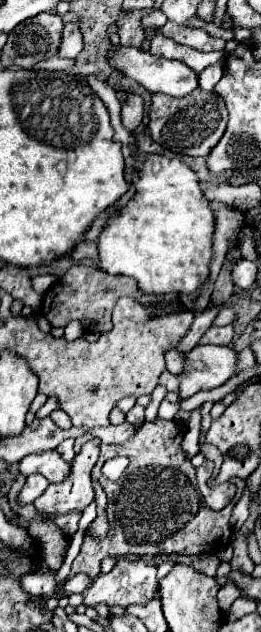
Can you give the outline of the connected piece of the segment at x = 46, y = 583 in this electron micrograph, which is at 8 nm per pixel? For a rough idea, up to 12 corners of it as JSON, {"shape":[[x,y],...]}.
{"shape":[[56,572],[22,576],[22,588],[48,598],[48,608],[58,606]]}

